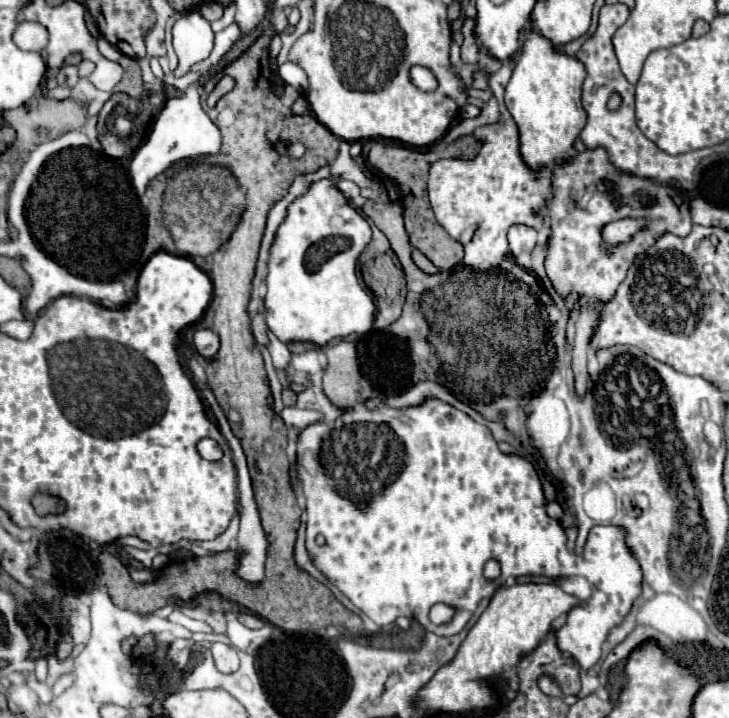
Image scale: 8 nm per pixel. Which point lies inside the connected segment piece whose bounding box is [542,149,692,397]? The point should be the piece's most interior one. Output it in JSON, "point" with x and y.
{"point":[587,193]}

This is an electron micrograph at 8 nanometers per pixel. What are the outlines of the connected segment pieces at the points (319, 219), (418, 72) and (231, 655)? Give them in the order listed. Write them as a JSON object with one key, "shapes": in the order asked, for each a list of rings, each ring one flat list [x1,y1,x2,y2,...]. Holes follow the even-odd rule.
{"shapes":[[[330,179,316,181,308,193,298,197,286,221,278,227,268,261,268,293,264,299,264,315,268,329,282,341,310,341,326,345,336,337,350,333,368,333,374,315,374,295,358,283,356,263,372,239,370,225,354,211,346,197,332,185],[320,249,344,249,330,253,324,263,308,265,308,253]],[[414,67,410,71,410,77,412,77,414,85,418,85,418,89,422,89,422,91,436,89,436,77,426,67]],[[214,643,210,647,210,651,212,651,212,657,214,657,214,663,216,663,218,671,222,671,222,673,234,673,240,667,238,653,230,645,226,645,226,643]]]}

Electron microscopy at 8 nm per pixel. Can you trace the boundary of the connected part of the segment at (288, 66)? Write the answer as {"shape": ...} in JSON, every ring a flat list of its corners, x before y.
{"shape":[[284,63,284,65,278,69,278,73,280,73,280,77,282,77,288,85,296,87,300,93,304,91,304,87,306,87,306,73,302,73,302,69,300,69,298,65,294,65,294,63]]}

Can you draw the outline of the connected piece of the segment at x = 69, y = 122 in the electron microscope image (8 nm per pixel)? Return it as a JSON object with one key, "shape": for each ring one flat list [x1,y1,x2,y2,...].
{"shape":[[38,91,26,105,18,107,18,109,10,109,10,111,2,111,2,117,16,129,18,133,18,139,16,139,16,149,22,151,22,153,28,153,30,149,34,149,34,145,42,143,42,141,48,141,48,139,54,139,54,137,60,137,68,131,74,131,74,129,82,129,84,121,86,121,86,109,76,105,74,101,70,99,64,99,64,101,54,101,54,99,46,99,42,97,42,93]]}

